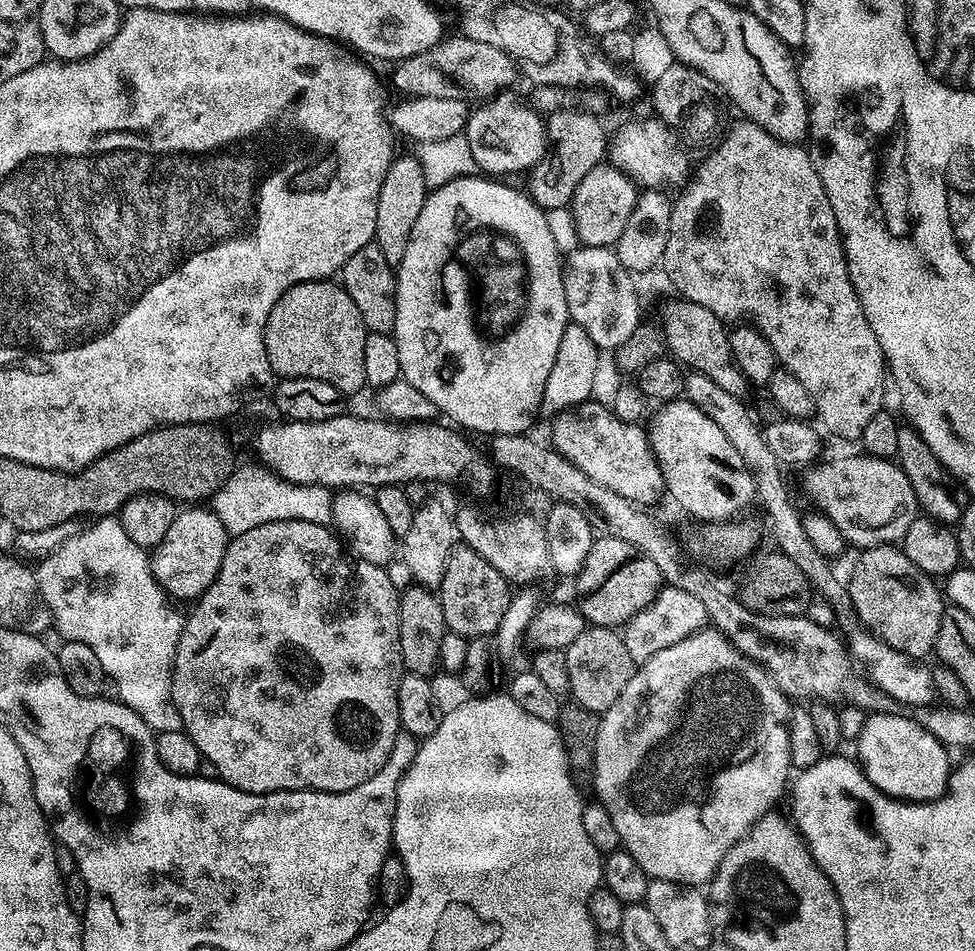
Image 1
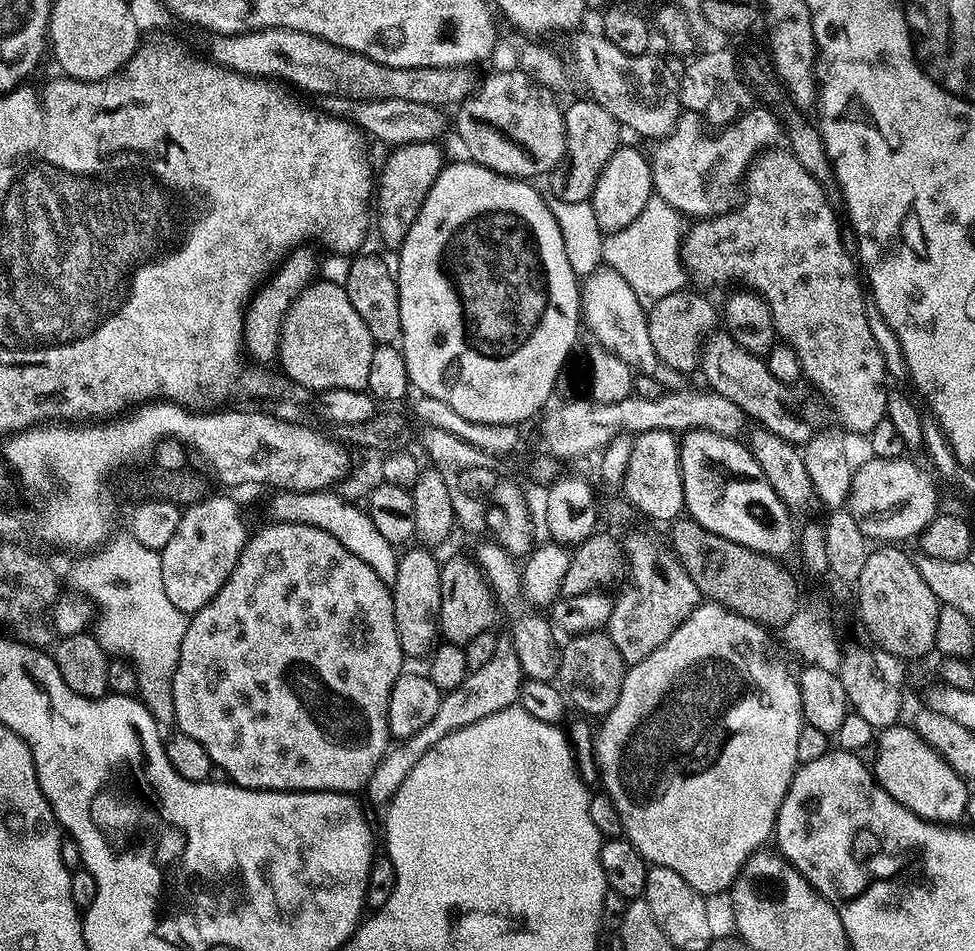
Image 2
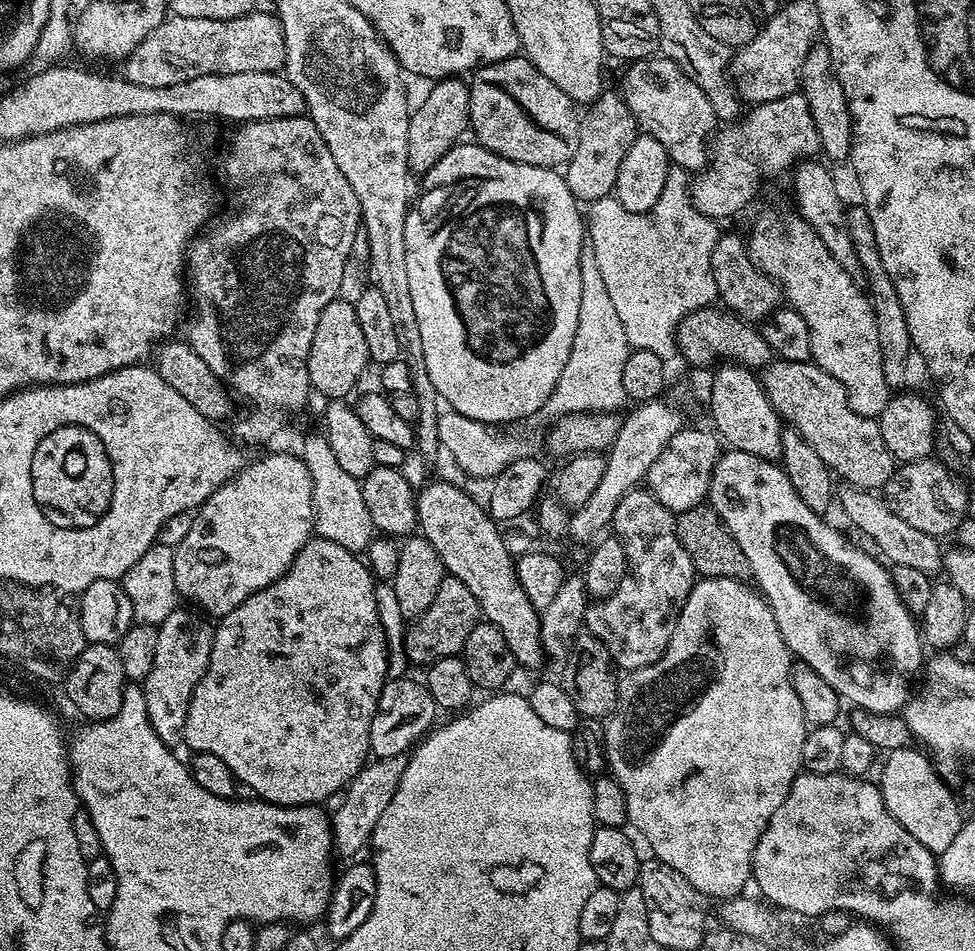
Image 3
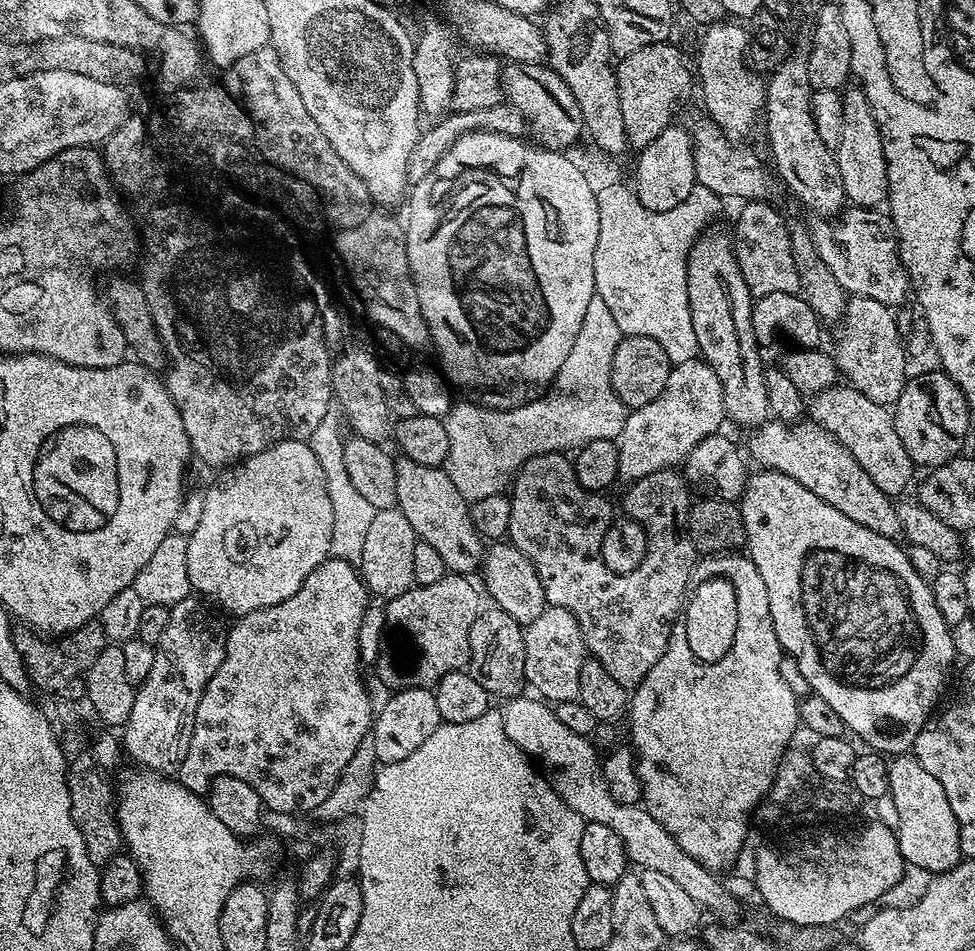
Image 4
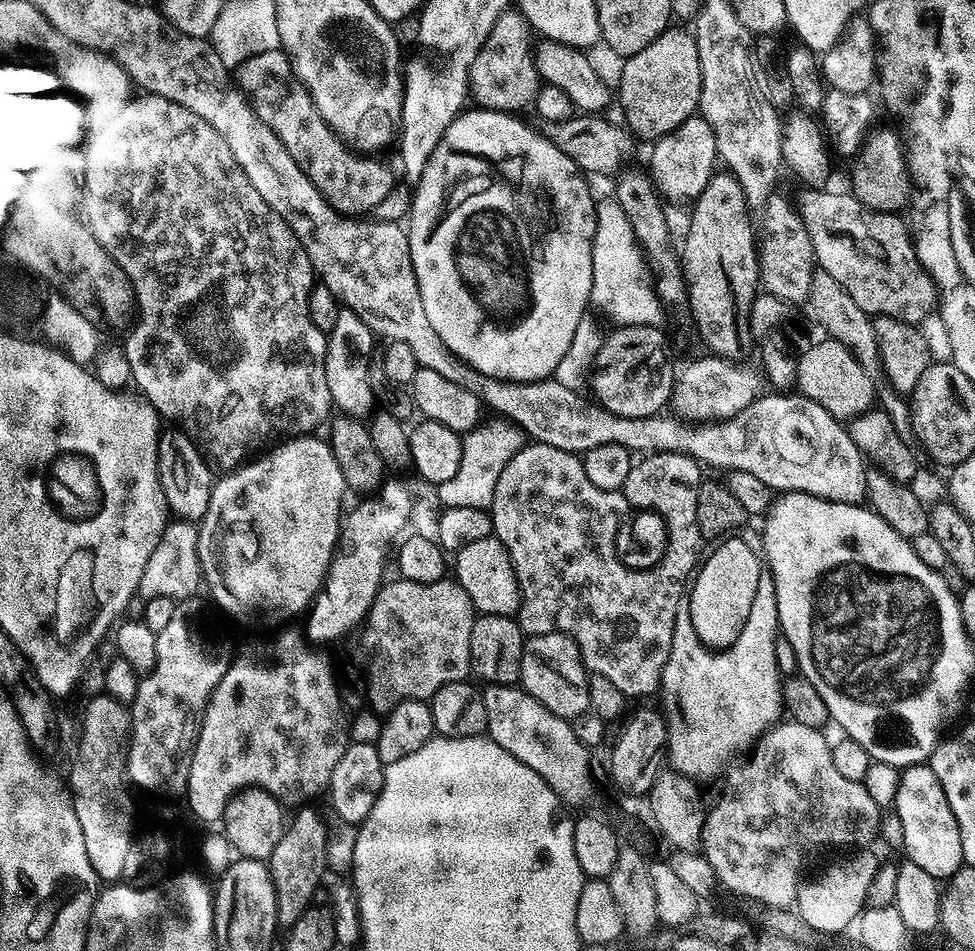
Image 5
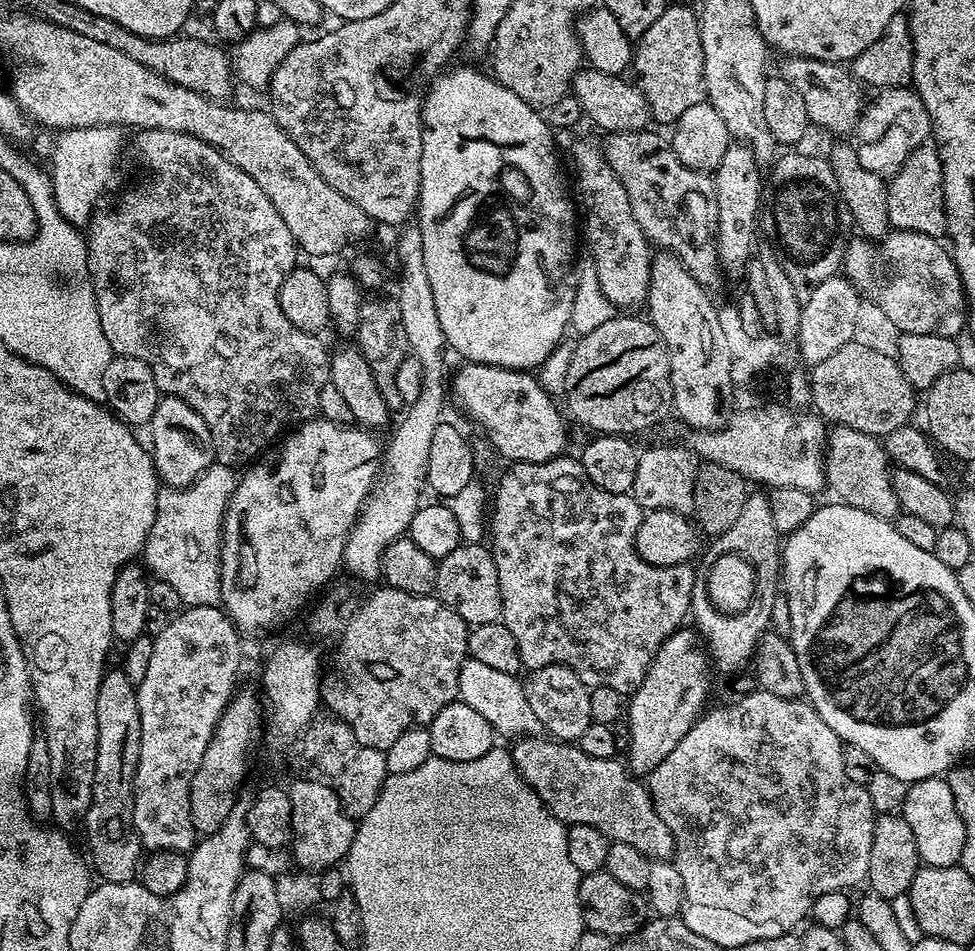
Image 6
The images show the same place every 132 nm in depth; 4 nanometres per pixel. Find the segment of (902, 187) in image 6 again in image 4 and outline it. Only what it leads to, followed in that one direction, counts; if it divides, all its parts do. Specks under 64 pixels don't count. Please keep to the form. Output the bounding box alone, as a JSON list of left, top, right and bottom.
[835,86,888,208]

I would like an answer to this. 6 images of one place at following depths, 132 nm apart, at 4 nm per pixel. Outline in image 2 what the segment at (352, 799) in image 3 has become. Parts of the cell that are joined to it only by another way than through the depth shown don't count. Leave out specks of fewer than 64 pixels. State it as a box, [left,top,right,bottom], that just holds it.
[366,639,525,806]

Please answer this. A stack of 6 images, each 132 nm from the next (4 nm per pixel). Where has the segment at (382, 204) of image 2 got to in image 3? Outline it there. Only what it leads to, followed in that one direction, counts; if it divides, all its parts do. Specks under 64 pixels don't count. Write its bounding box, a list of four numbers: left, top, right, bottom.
[408,78,470,173]

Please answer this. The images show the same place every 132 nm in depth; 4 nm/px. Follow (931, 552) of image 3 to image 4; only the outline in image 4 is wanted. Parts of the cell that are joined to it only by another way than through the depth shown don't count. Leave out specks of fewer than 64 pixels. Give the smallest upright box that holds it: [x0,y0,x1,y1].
[747,418,901,538]

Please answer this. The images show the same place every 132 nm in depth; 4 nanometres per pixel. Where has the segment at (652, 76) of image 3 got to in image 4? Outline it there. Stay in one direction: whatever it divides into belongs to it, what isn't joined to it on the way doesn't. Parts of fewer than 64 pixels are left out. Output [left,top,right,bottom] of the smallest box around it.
[691,118,781,201]

